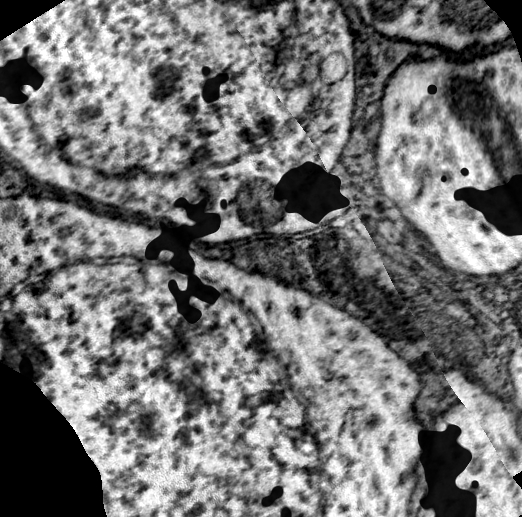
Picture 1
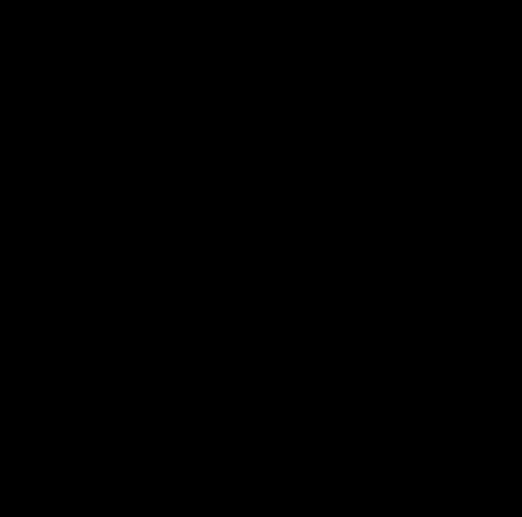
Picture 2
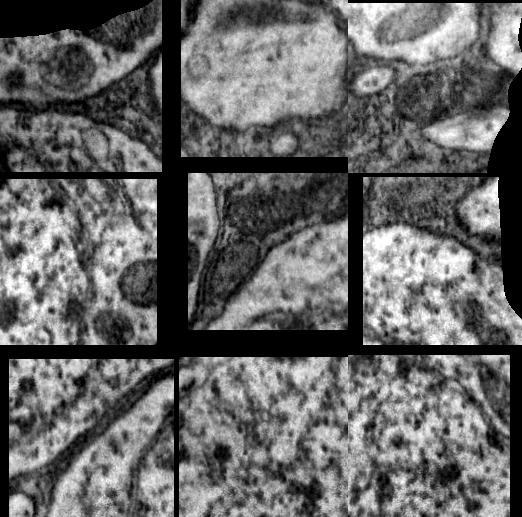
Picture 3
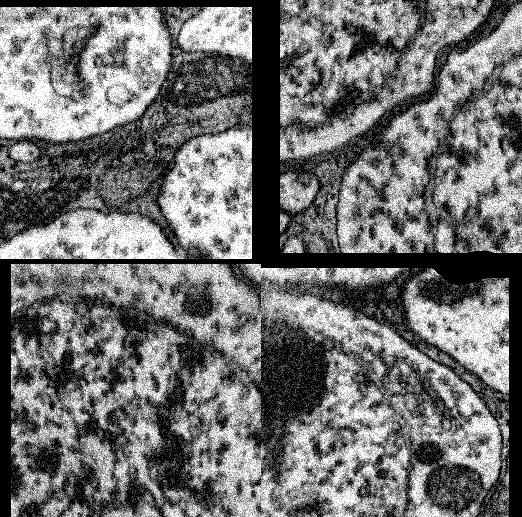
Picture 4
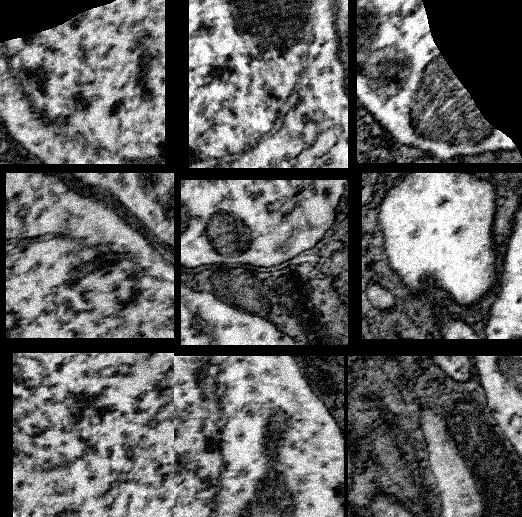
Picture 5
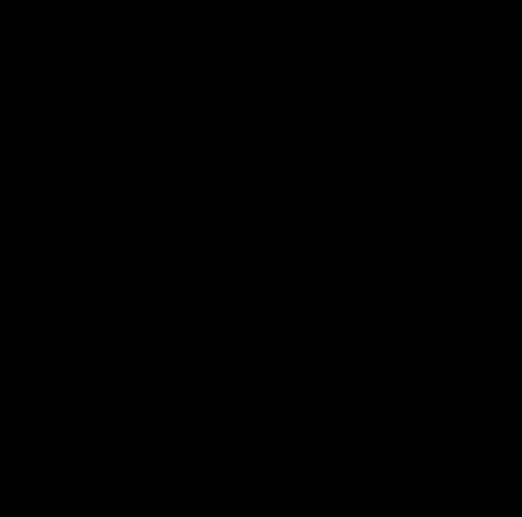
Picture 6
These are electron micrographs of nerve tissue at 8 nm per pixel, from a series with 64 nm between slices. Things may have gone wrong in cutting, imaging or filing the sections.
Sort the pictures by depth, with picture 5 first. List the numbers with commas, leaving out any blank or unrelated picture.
5, 3, 1, 4

